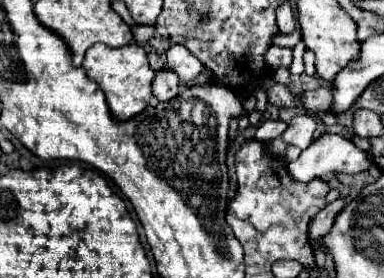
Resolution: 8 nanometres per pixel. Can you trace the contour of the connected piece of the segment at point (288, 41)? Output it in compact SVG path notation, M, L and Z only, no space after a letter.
M297 27L291 34L278 33L272 38L273 44L285 47L293 48L301 41L301 30Z

